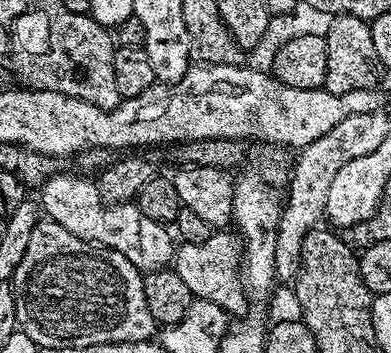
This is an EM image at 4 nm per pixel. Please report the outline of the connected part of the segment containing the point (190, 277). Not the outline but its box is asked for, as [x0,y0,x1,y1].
[172,231,248,315]

